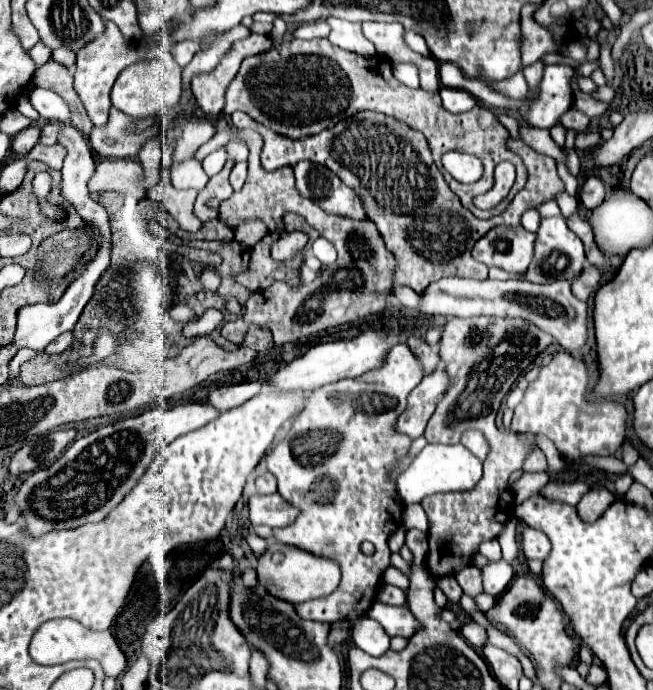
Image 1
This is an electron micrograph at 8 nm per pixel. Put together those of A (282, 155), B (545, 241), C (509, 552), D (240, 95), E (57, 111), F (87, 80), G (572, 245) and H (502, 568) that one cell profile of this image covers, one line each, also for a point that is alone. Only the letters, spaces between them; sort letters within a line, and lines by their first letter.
A
B G
C
D
E
F
H

